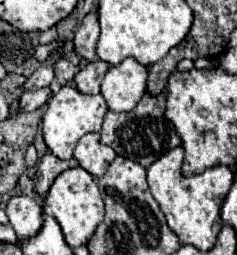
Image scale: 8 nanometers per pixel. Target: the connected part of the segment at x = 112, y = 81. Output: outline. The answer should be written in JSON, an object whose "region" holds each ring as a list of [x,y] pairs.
{"region":[[[133,58],[123,60],[117,66],[111,66],[101,82],[101,96],[105,98],[109,110],[129,112],[137,106],[145,94],[147,70]]]}

